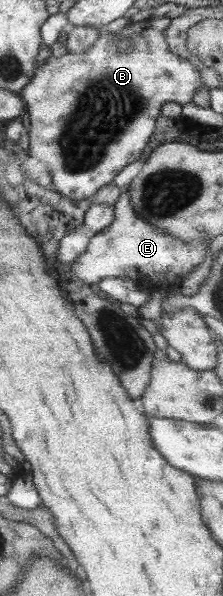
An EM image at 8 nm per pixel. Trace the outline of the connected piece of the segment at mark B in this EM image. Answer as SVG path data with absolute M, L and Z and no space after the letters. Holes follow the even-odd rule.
M169 17L147 18L129 23L118 33L102 30L99 39L86 52L51 56L36 69L32 82L21 93L31 119L29 156L47 165L55 191L73 200L95 197L127 165L141 160L165 103L191 103L197 90L206 87L203 73L193 63L171 53L165 35L171 23ZM125 38L133 40L133 49L129 53L121 53L119 48L119 42Z

